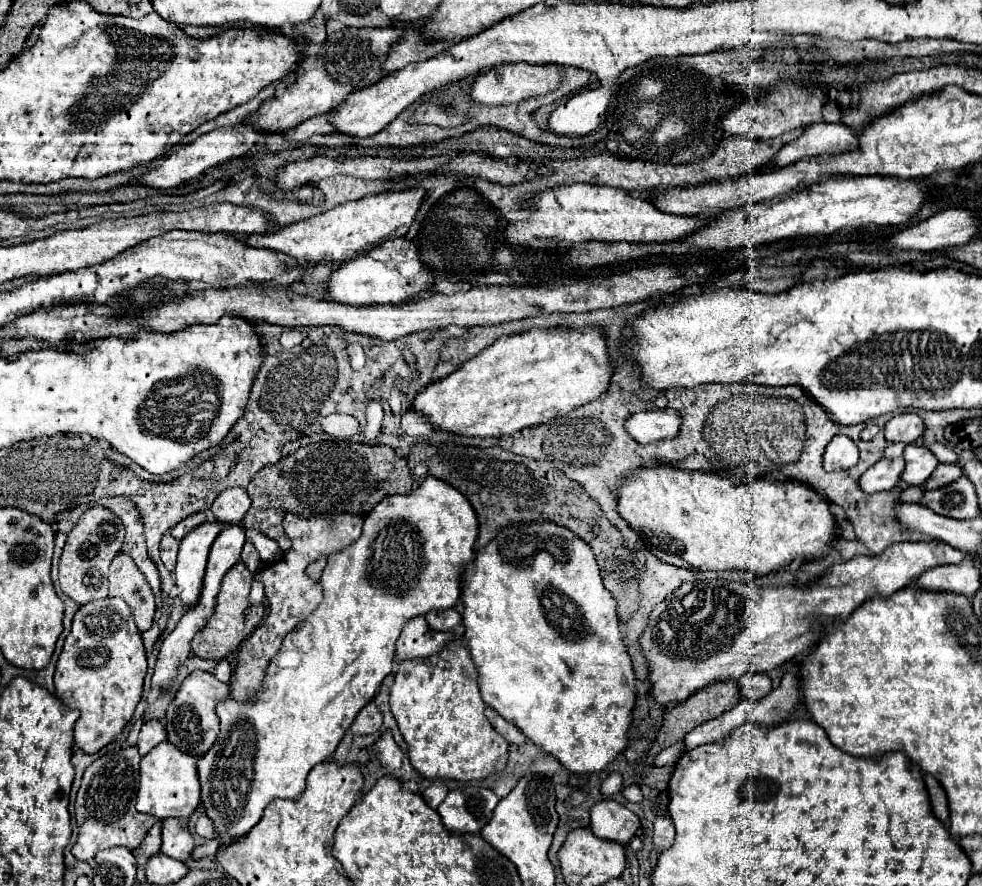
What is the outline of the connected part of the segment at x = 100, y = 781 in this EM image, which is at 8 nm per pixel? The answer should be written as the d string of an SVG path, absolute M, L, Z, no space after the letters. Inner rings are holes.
M136 747L120 749L112 755L96 759L82 777L82 785L76 795L76 821L78 821L78 841L72 847L72 855L78 861L92 861L96 851L108 847L128 847L130 851L144 841L148 829L158 821L152 815L136 811L136 789L138 789L140 755Z

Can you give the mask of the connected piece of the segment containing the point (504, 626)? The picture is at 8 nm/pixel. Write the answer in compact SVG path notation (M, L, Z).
M536 521L536 523L520 523L506 527L496 535L494 541L490 541L484 551L480 551L472 565L466 567L466 573L462 577L462 601L464 601L464 625L468 639L470 655L474 665L478 667L478 683L482 699L488 707L498 711L506 721L514 723L540 751L556 757L566 769L574 773L598 773L606 769L618 753L622 753L628 745L628 731L632 725L632 713L636 707L636 675L630 663L630 657L624 647L624 633L620 631L620 617L618 617L618 603L612 597L612 593L602 585L598 565L594 559L592 549L576 539L576 535L564 527L558 527L548 521Z

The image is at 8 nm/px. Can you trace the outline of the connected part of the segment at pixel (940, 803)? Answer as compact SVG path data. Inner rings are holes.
M924 775L924 781L926 781L926 787L928 787L928 793L930 793L930 801L932 801L932 809L936 813L936 817L942 821L942 823L948 823L948 799L946 799L946 793L942 789L942 785L938 783L936 777L932 775Z

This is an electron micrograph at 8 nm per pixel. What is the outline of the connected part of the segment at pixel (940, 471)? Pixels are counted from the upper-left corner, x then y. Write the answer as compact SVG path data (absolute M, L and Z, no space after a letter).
M940 463L940 465L934 469L932 477L924 483L924 489L930 491L930 489L944 487L944 485L948 485L948 483L960 479L960 477L962 477L962 467L958 467L956 463Z

